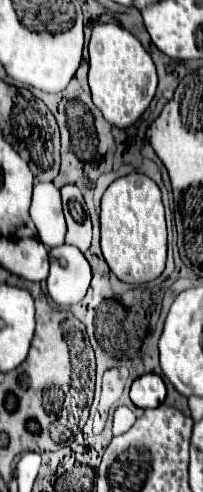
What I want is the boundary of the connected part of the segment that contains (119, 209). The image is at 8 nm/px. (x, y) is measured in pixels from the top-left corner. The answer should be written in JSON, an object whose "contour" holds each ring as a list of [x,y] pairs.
{"contour":[[[140,173],[116,179],[102,197],[100,245],[110,271],[124,283],[142,285],[160,277],[166,267],[167,226],[158,185]]]}

